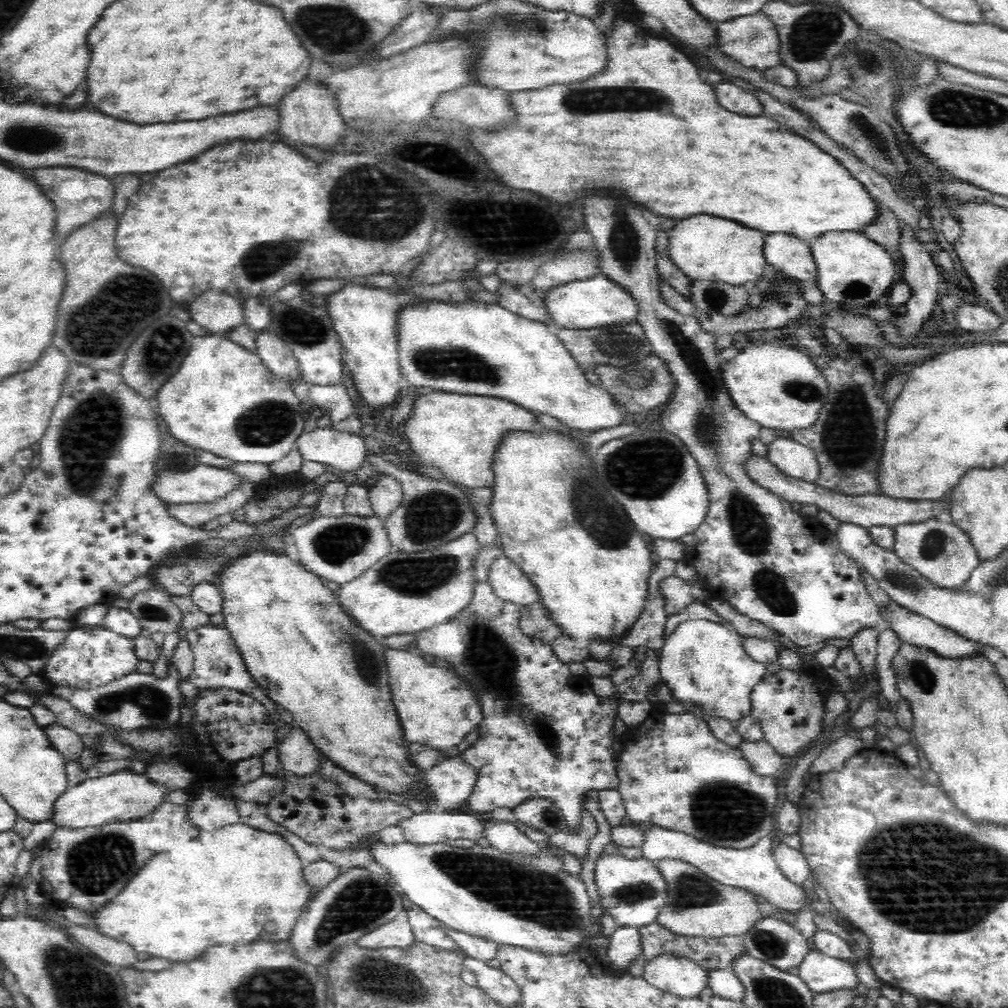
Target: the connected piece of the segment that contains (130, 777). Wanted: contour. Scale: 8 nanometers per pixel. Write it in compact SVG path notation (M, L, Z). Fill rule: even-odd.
M131 769L88 778L76 786L69 787L54 801L50 824L60 830L88 830L106 824L118 824L147 816L157 804L164 802L164 794L170 790L148 781L145 775L134 776Z

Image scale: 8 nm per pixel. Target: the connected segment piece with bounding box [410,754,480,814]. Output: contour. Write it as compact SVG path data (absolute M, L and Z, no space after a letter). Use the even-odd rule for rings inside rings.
M462 754L455 757L448 757L442 764L438 764L436 768L432 770L424 769L424 777L434 793L434 800L425 806L425 804L410 804L410 808L420 814L420 812L445 812L446 809L454 808L461 803L464 803L468 798L472 796L472 792L476 790L476 784L480 780L480 769L470 765L466 762L466 759L462 757Z

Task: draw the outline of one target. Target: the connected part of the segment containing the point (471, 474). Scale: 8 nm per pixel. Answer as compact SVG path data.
M432 392L415 400L413 416L407 420L405 431L411 449L421 460L438 464L461 484L492 489L497 482L494 466L507 439L517 433L536 437L545 433L537 415L533 410L506 400Z

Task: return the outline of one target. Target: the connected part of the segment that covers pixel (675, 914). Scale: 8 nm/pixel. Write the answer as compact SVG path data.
M669 858L654 862L668 881L669 904L657 923L685 936L721 938L745 936L766 918L759 900L748 891L718 882L702 869L684 859Z

